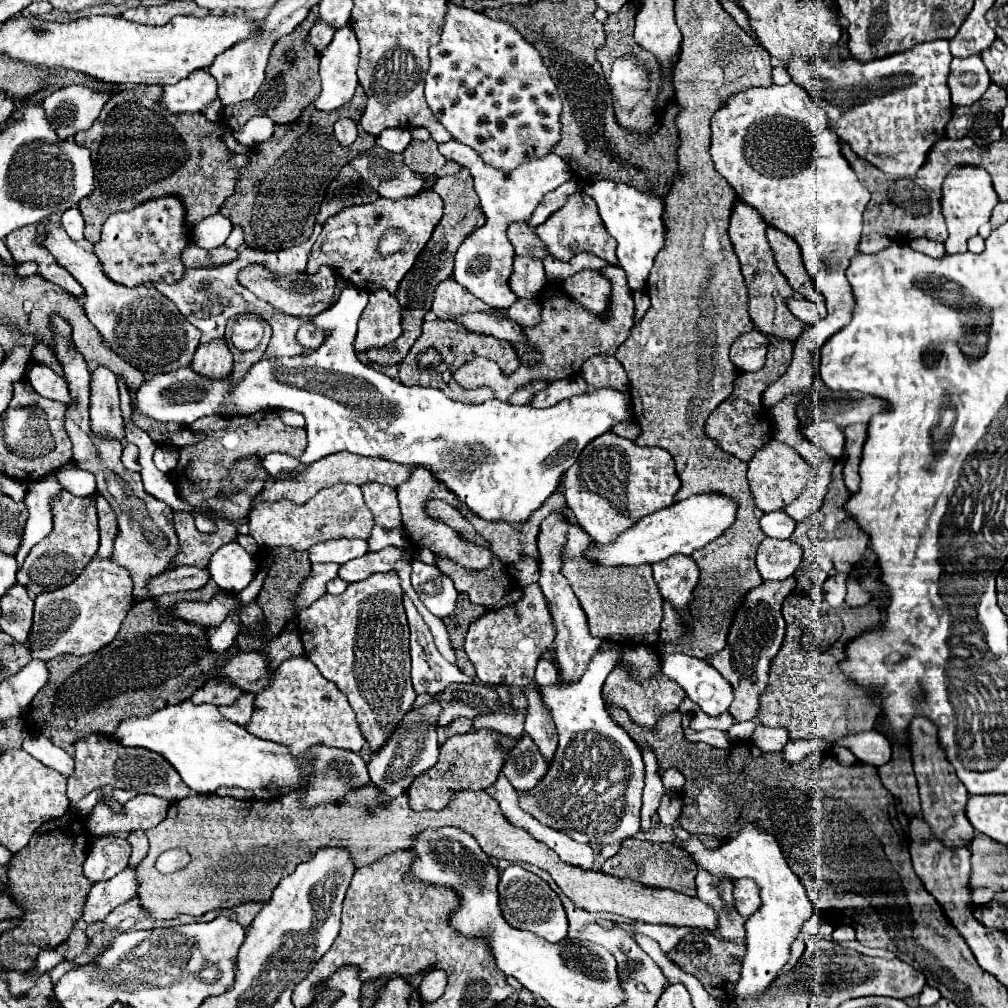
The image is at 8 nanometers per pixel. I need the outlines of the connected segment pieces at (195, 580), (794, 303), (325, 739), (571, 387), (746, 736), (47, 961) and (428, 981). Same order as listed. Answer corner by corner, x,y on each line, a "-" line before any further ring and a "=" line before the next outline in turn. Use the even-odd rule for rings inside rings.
175,567
169,569
167,573
161,573
157,577
151,577
147,587
149,595
159,597
163,593
177,593
177,591
189,591
189,589
199,589
207,583
209,571
199,569
199,567
=
793,295
793,297
789,297
785,303
787,303
789,311
791,311
795,317
799,317
803,323
807,323
807,325
813,325
813,323
817,323
819,319
825,317
823,307
819,309
815,303
811,303
811,301
805,299
805,297
795,299
795,295
=
305,655
281,663
271,685
257,693
255,711
247,723
247,731
259,739
269,739
285,745
289,743
293,755
303,755
305,749
317,741
355,753
365,745
347,697
331,681
327,681
=
575,375
575,377
569,377
569,379
559,379
559,381
549,383
545,389
537,391
527,405
531,405
531,407
551,407
551,405
555,405
563,399
569,399
569,397
585,393
585,391
587,391
587,383
583,381
583,377
=
753,721
735,722
727,731
733,741
749,740
756,728
=
47,949
47,951
39,953
39,957
37,957
37,971
35,971
35,973
45,973
45,971
51,969
53,965
57,965
59,961
63,961
63,957
61,957
59,953
=
431,969
425,979
419,985
419,993
423,1001
437,1001
443,991
445,991
445,983
447,983
447,975
441,969

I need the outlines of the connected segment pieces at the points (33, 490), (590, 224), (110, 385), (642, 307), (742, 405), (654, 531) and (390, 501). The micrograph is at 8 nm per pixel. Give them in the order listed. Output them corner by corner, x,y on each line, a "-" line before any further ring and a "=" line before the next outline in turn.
65,463
61,465
55,473
51,473
47,477
47,481
37,481
37,483
29,483
27,489
27,497
25,503
29,507
29,519
25,523
25,531
23,531
23,539
21,539
21,549
17,553
17,565
23,565
23,559
27,557
29,549
39,543
43,537
49,535
49,531
53,529
53,513
51,513
51,501
63,491
61,483
57,483
57,473
67,471
69,467
73,467
73,463
=
583,191
571,195
559,211
555,211
545,223
537,225
535,233
547,245
549,253
559,261
569,261
577,253
589,252
604,259
609,265
619,265
615,257
617,243
603,227
601,217
597,215
597,203
593,203
593,199
589,199
589,195
585,195
=
97,367
91,373
91,427
95,433
123,439
123,419
119,411
119,391
115,373
109,367
=
635,291
633,299
635,299
635,321
637,321
649,309
649,297
647,297
645,291
=
779,339
771,341
765,365
753,373
739,373
737,379
733,381
733,393
715,411
711,411
705,423
705,435
711,437
723,451
735,455
741,461
749,461
763,443
773,439
771,427
763,427
763,423
767,421
767,411
765,407
761,407
761,393
781,375
785,375
791,363
791,355
793,355
791,341
779,341
=
701,493
691,495
685,501
679,501
663,511
643,517
629,531
623,531
615,543
601,545
593,543
587,553
589,559
603,565
641,565
641,563
657,563
667,559
673,553
691,555
695,549
705,547
707,543
721,537
737,519
737,503
729,495
721,493
=
363,483
361,491
365,505
373,513
375,525
387,531
401,527
401,509
393,487
385,487
381,483

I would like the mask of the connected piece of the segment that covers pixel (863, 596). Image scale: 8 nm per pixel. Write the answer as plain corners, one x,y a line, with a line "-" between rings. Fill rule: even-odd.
849,579
849,581
847,581
847,597
845,597
845,603
847,603
849,607
859,607
859,605
865,605
865,603
869,603
869,601
871,601
871,593
863,591
857,581

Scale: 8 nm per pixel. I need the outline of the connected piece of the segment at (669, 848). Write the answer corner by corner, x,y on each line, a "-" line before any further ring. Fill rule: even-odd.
633,837
625,839
617,855
603,861
601,871
617,877
635,879
651,887
665,887
665,889
673,889
689,897
695,897
695,863
693,859
689,859
687,851
679,847
679,843
651,843
651,841
639,841

